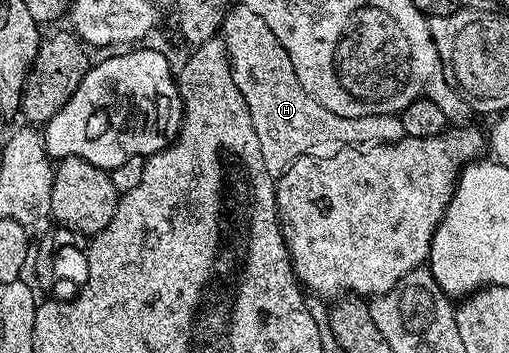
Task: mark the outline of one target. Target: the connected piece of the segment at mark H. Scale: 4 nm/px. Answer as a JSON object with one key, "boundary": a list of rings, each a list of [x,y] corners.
{"boundary":[[[222,28],[220,33],[226,41],[226,50],[230,57],[230,69],[234,75],[244,102],[252,114],[252,126],[256,126],[256,138],[260,138],[260,154],[269,157],[272,152],[272,168],[281,174],[295,164],[302,156],[322,150],[325,144],[330,146],[373,146],[391,144],[406,137],[401,115],[397,116],[361,116],[344,118],[324,110],[300,86],[292,58],[280,46],[272,30],[266,32],[230,32]]]}

